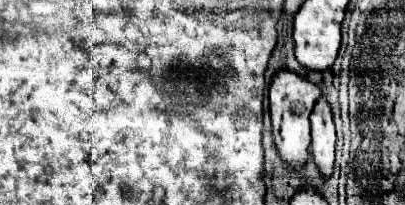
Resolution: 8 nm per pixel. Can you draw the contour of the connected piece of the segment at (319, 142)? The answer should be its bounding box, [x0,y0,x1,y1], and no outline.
[311,97,335,175]

